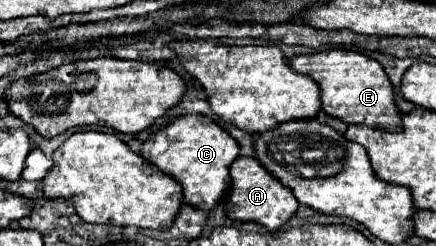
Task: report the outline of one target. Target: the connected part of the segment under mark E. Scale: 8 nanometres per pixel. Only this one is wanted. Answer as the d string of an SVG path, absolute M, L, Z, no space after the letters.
M332 48L324 52L294 56L290 66L318 82L322 90L322 110L326 114L340 118L346 124L366 124L384 132L402 130L402 114L394 102L394 86L378 60L362 52Z

